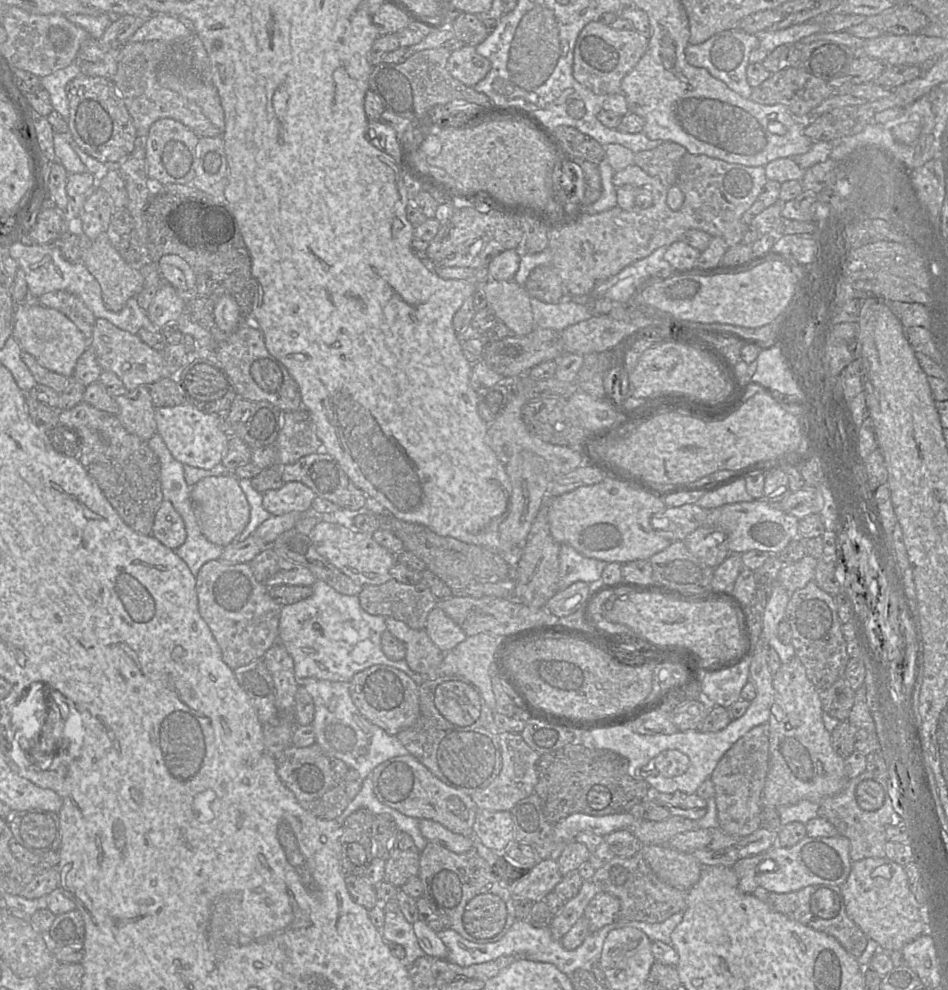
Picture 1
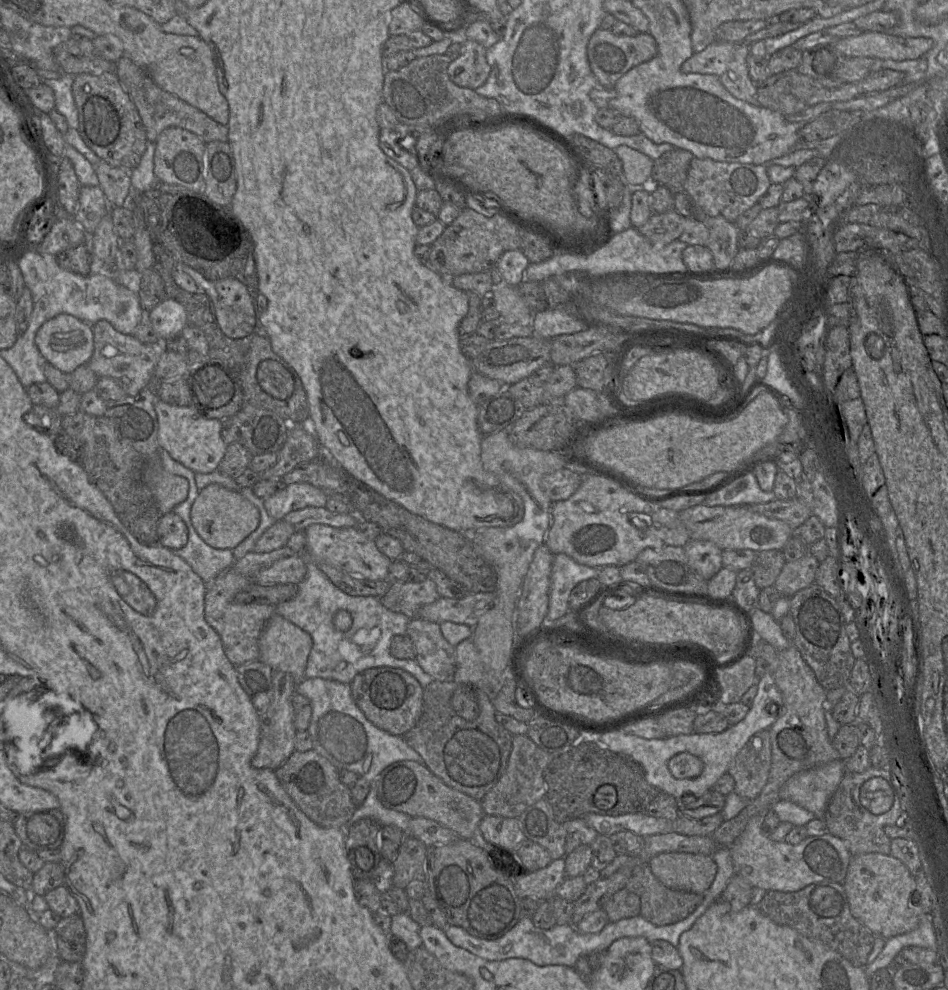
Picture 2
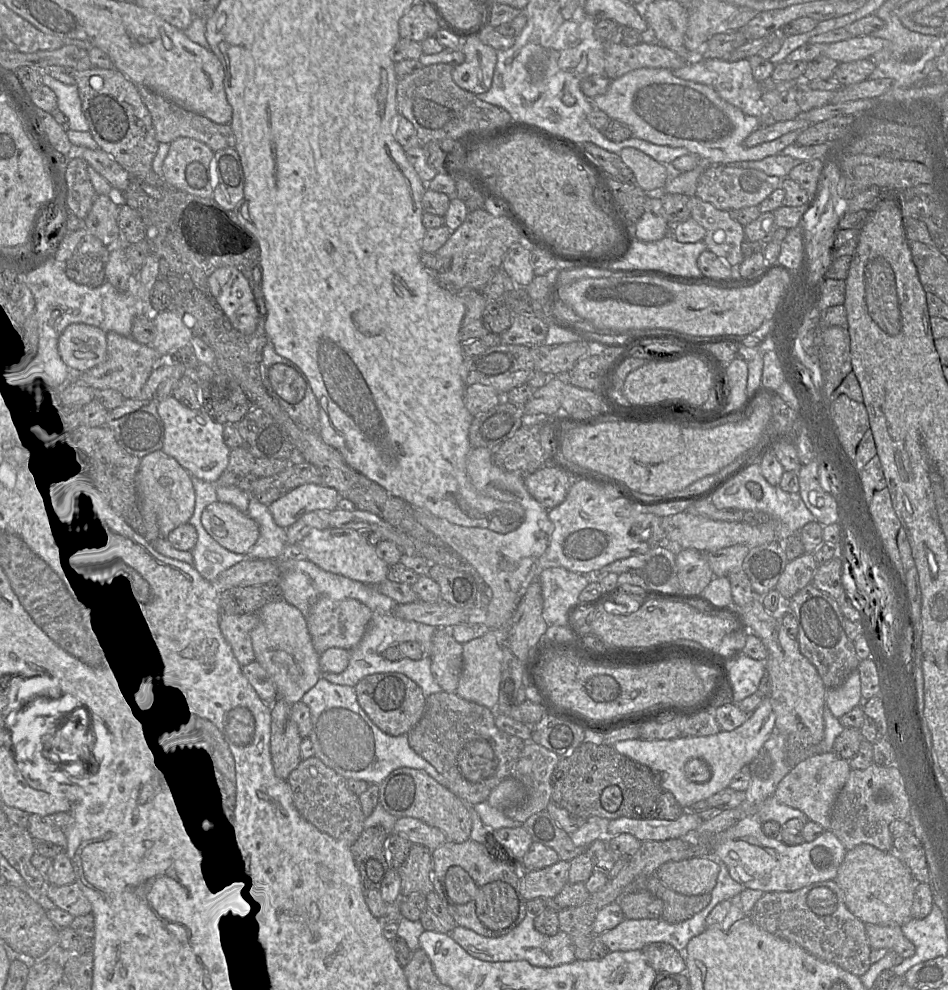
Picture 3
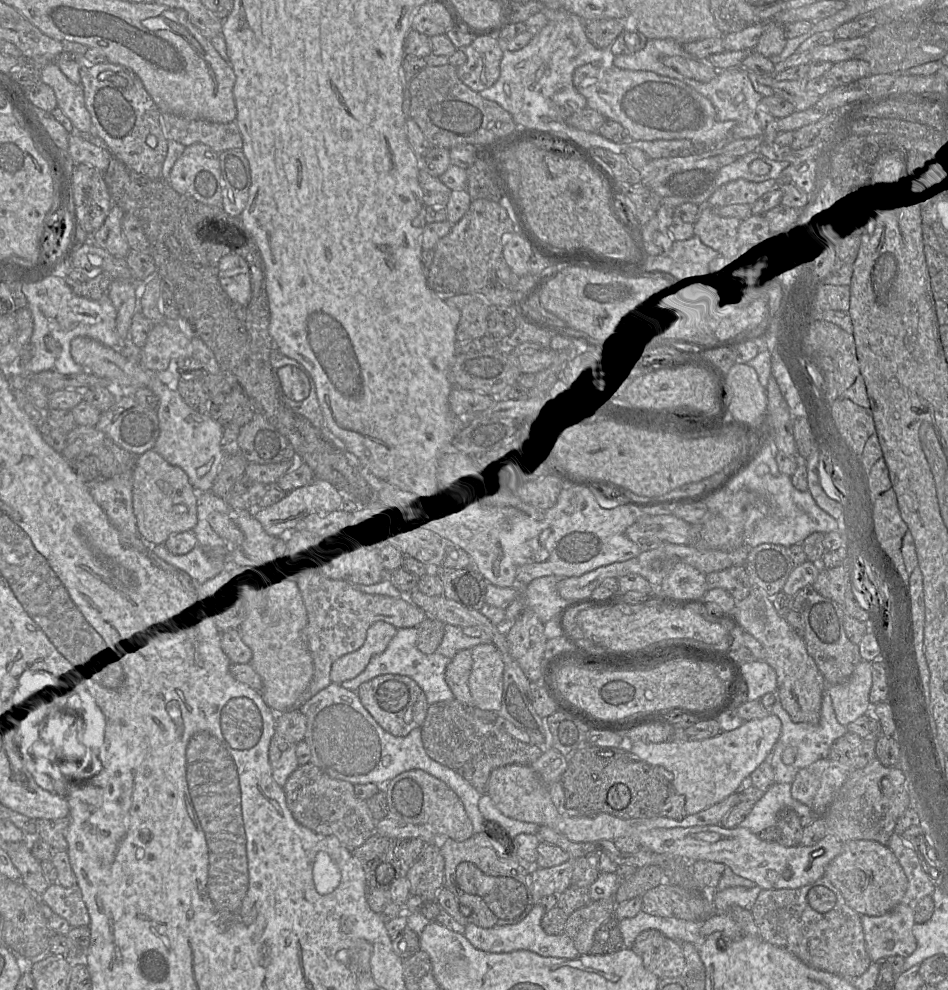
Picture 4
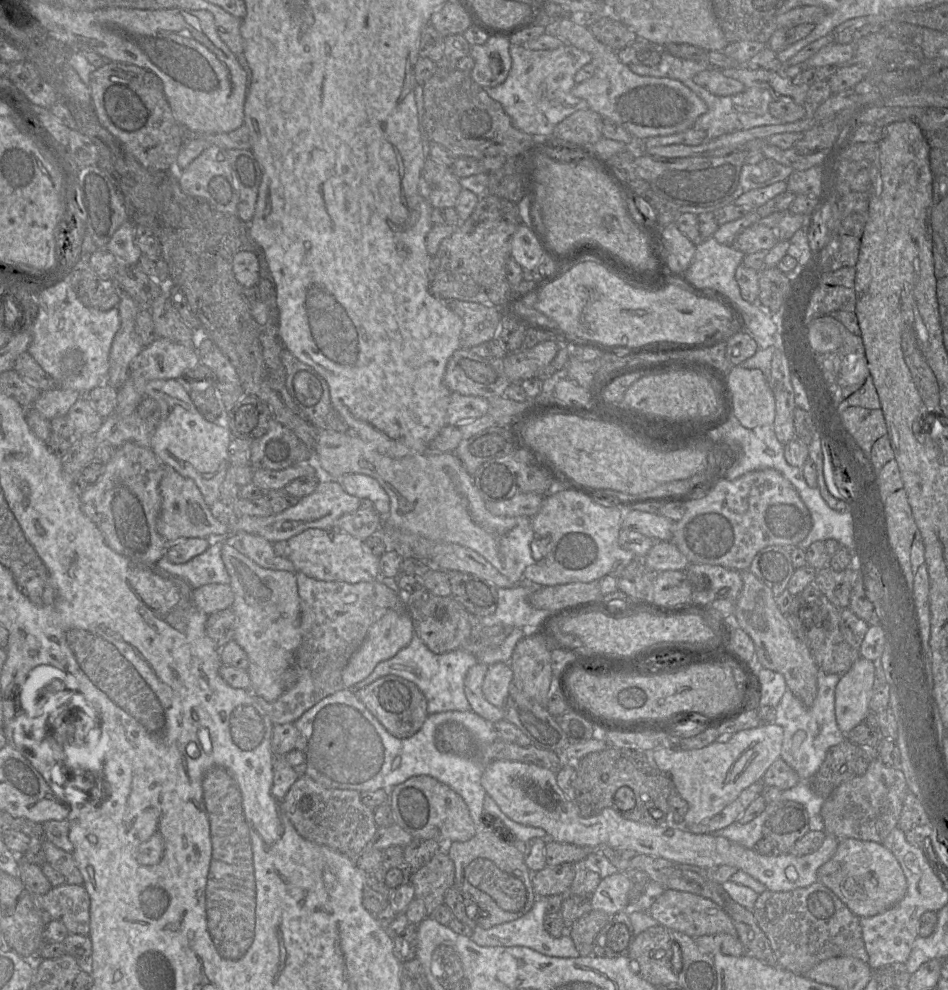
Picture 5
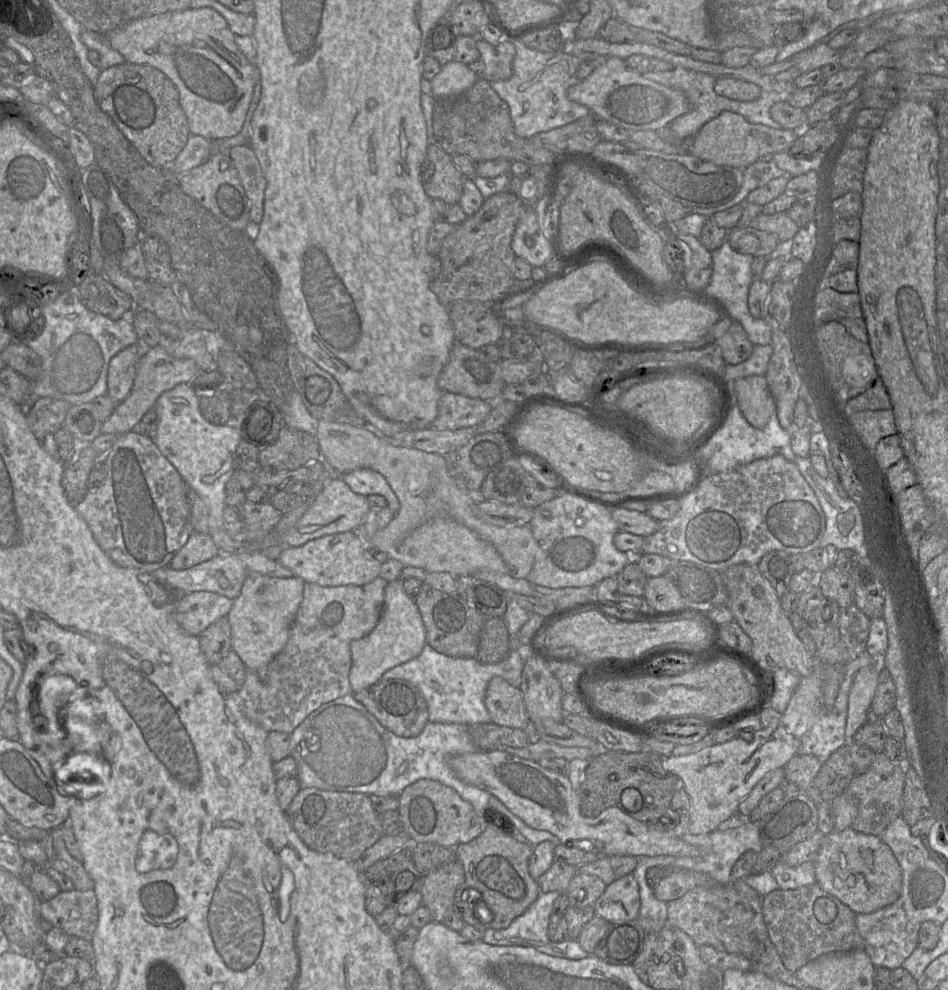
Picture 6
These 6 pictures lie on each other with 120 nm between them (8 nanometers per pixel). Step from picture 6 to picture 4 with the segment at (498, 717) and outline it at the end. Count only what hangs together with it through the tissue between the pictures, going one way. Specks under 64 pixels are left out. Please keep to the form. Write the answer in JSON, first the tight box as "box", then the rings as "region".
{"box":[445,649,473,706],"region":[[[464,649],[457,652],[456,655],[450,659],[445,670],[445,680],[454,698],[466,706],[473,706],[468,686],[472,664],[471,649]]]}

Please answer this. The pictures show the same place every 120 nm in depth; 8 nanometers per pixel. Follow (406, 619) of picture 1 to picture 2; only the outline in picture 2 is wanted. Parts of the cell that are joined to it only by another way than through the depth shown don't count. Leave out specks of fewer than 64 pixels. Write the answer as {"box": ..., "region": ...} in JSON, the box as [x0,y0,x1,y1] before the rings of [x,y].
{"box":[378,577,439,618],"region":[[[426,577],[415,583],[391,581],[387,593],[378,598],[390,611],[415,618],[420,608],[435,602],[439,597],[435,583]]]}

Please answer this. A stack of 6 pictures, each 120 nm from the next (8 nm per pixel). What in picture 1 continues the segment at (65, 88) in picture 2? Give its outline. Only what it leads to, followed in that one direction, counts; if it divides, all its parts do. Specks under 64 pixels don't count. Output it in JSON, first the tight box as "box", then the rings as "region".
{"box":[40,61,82,123],"region":[[[74,61],[69,66],[40,78],[41,87],[47,90],[50,95],[50,102],[53,109],[58,112],[67,123],[70,114],[66,86],[80,74],[82,74],[81,69]]]}

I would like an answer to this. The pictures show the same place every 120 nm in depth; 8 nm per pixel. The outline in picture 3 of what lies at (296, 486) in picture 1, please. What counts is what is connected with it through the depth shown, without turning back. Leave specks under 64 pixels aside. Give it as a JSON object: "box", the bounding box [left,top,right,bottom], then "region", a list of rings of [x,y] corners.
{"box":[268,484,340,529],"region":[[[304,484],[271,503],[268,510],[274,522],[286,529],[308,512],[336,510],[340,498],[333,488],[321,484]]]}

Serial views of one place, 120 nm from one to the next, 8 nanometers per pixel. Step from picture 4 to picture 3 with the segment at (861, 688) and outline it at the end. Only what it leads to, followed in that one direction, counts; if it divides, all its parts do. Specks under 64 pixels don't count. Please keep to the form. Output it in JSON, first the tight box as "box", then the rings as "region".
{"box":[825,670,862,718],"region":[[[857,670],[853,671],[839,687],[826,690],[825,704],[836,718],[860,706],[862,702],[861,681]]]}

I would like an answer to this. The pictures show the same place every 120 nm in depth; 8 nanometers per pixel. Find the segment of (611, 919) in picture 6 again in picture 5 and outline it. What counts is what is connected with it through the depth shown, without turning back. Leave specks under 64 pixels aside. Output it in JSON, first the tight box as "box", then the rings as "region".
{"box":[590,872,631,915],"region":[[[624,872],[602,878],[596,890],[590,896],[592,910],[600,910],[609,915],[627,911],[631,881]]]}

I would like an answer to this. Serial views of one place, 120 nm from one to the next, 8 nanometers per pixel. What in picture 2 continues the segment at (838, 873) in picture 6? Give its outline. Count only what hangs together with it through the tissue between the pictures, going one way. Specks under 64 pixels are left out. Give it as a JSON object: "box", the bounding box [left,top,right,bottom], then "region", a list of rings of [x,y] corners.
{"box":[842,853,920,939],"region":[[[880,853],[853,855],[842,883],[851,915],[875,937],[889,939],[914,930],[920,920],[912,874],[897,858]]]}

